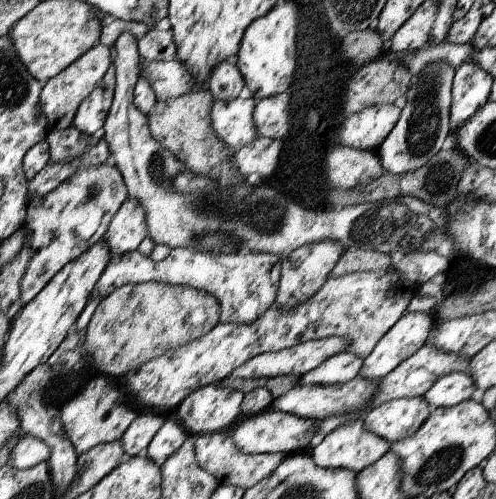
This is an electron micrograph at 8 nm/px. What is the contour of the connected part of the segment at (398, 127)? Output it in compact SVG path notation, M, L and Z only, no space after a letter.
M436 61L432 65L424 65L420 75L412 76L410 87L400 101L399 120L376 151L384 171L396 175L416 171L447 146L454 76L455 68L448 61Z

